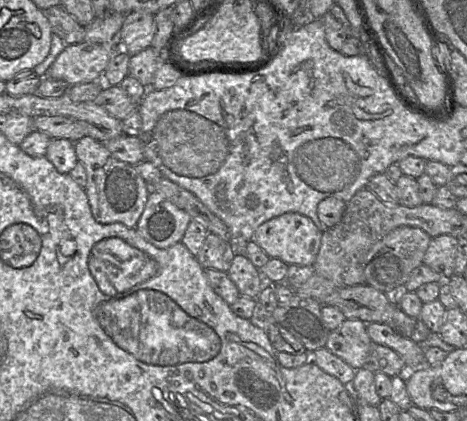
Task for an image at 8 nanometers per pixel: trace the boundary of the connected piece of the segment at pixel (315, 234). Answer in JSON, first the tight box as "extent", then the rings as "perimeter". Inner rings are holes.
{"extent":[254,212,323,266],"perimeter":[[[288,212],[262,223],[254,232],[254,241],[270,258],[277,258],[288,265],[313,266],[321,245],[323,232],[302,214]]]}

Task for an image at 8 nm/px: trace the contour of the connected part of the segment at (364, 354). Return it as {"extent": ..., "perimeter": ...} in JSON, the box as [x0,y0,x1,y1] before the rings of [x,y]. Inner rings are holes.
{"extent":[326,319,372,371],"perimeter":[[[346,319],[336,330],[330,332],[326,348],[342,359],[355,371],[363,368],[369,355],[372,340],[367,333],[367,324],[356,319]]]}

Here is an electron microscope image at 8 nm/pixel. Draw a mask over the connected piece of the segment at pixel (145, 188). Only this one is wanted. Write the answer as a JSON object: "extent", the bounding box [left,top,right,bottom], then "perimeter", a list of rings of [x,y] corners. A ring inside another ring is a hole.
{"extent":[74,136,150,228],"perimeter":[[[89,136],[74,143],[77,159],[86,171],[86,192],[92,215],[99,223],[119,222],[129,228],[137,225],[144,210],[150,186],[135,170],[135,165],[120,161],[112,156],[105,145]]]}

